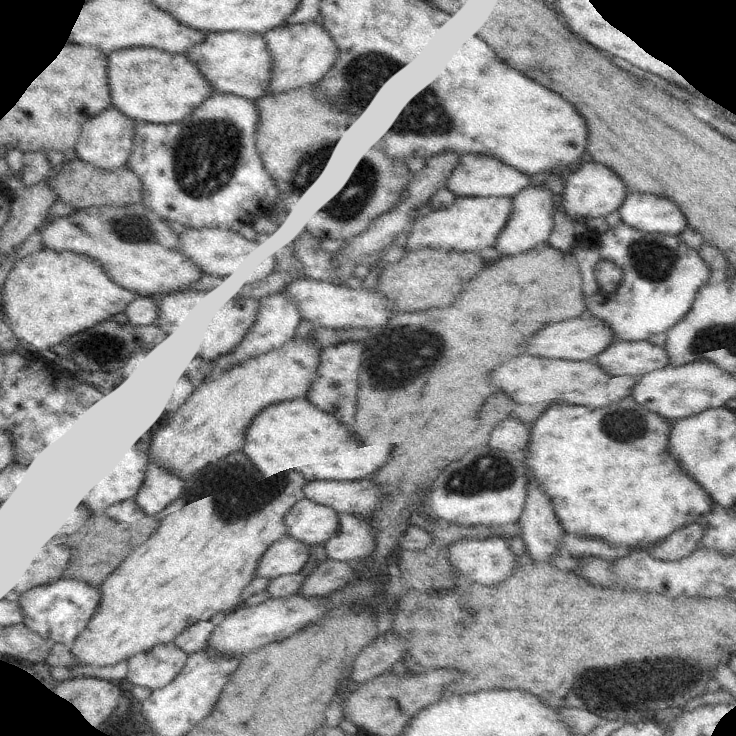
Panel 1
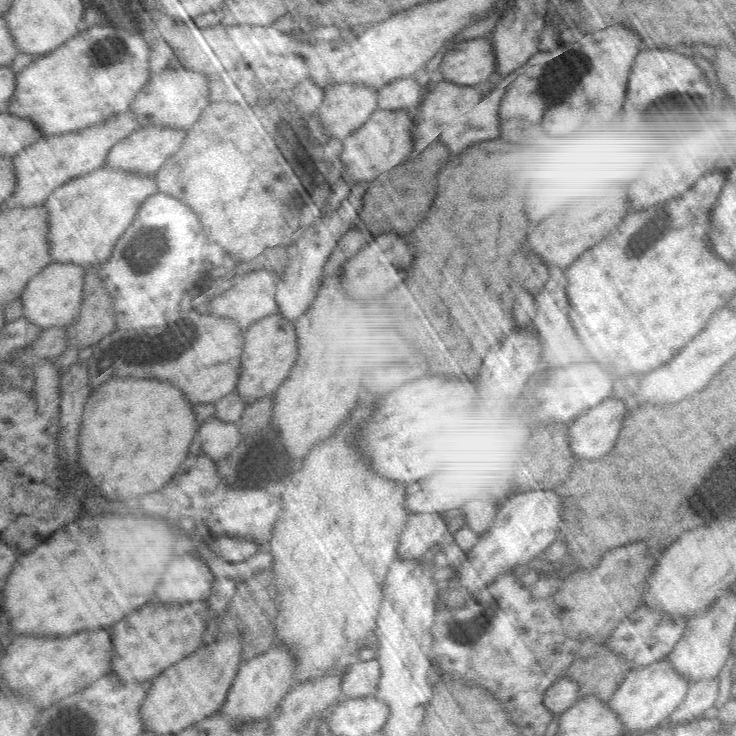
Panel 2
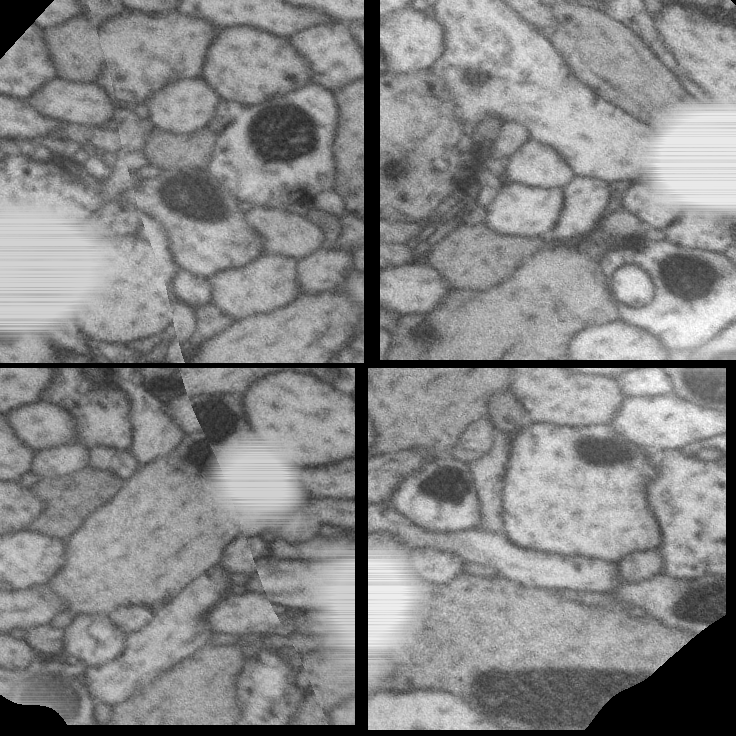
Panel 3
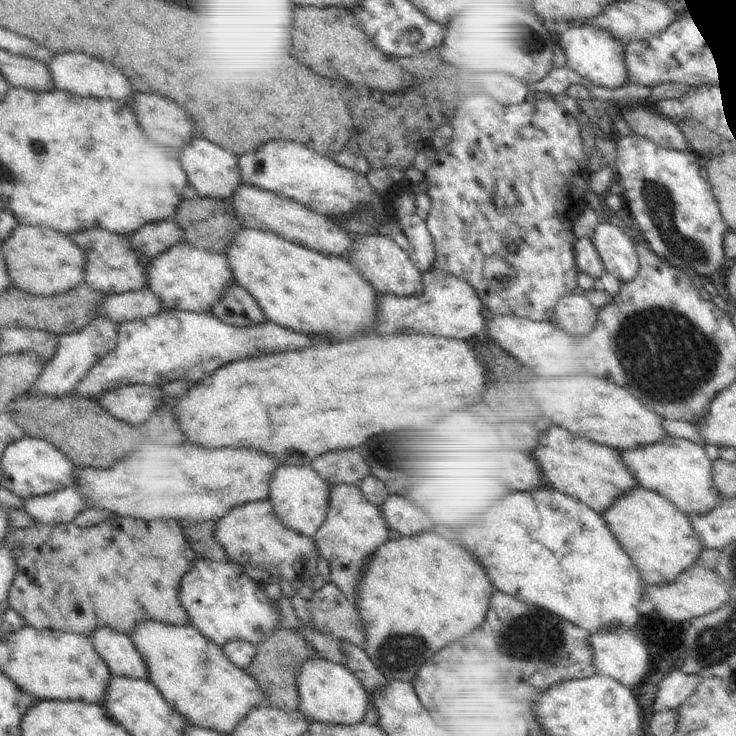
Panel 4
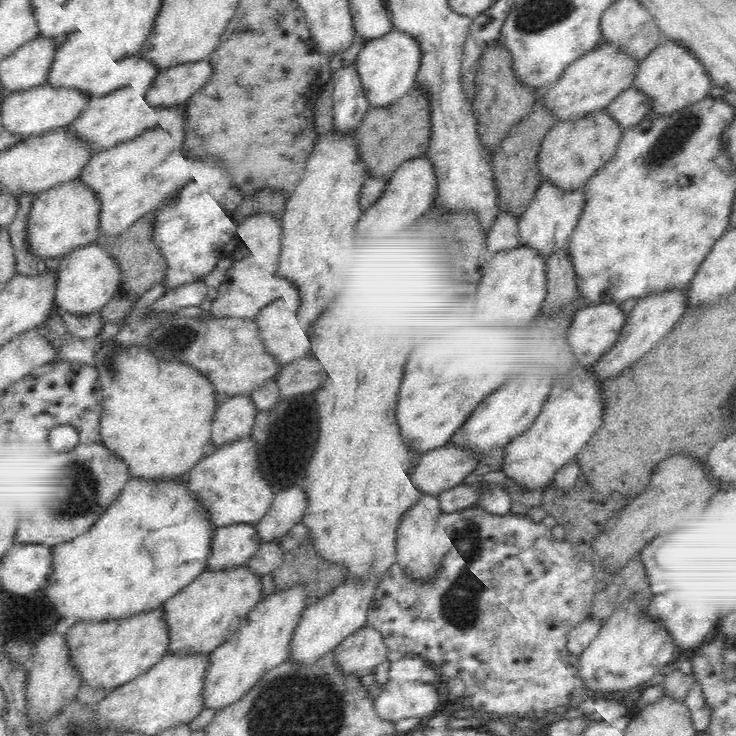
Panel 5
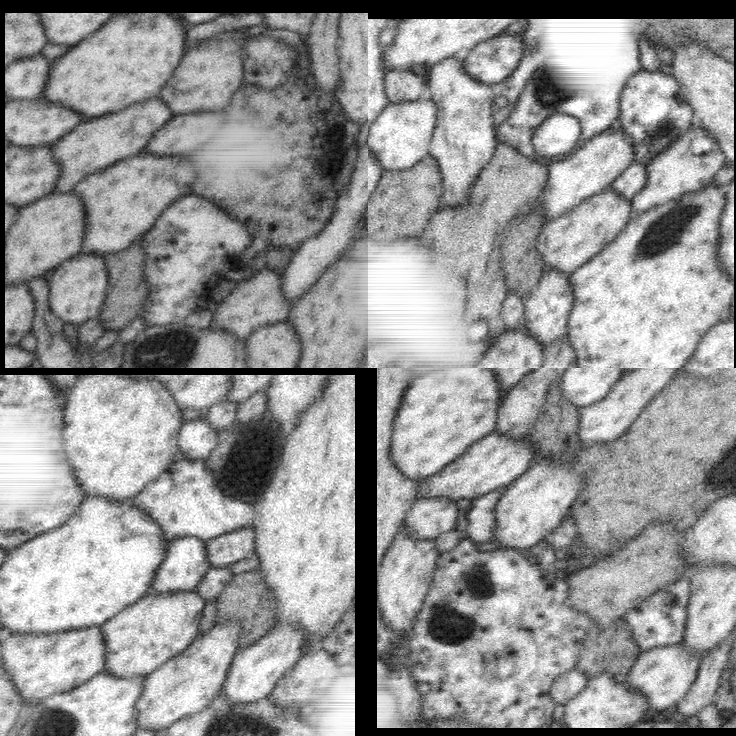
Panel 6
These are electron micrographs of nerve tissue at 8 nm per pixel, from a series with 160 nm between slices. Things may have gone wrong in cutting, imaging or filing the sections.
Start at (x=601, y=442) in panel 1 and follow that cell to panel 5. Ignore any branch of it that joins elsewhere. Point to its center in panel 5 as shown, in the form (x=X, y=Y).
(x=650, y=216)

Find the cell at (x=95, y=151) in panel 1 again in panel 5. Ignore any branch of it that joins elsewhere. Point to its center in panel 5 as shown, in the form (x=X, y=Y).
(x=86, y=279)

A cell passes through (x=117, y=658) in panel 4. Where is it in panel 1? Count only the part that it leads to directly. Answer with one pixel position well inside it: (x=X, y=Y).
(x=237, y=63)

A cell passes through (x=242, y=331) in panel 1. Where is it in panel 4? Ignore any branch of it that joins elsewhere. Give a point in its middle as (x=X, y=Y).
(x=298, y=495)

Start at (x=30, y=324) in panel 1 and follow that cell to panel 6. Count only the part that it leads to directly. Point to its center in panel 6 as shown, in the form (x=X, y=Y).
(x=119, y=433)

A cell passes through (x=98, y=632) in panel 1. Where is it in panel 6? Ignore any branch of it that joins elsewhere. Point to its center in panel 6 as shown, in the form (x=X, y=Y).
(x=315, y=528)

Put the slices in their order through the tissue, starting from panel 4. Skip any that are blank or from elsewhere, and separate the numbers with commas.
4, 5, 6, 2, 3, 1

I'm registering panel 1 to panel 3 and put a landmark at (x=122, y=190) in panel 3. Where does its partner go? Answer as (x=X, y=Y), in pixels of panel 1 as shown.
(x=53, y=196)

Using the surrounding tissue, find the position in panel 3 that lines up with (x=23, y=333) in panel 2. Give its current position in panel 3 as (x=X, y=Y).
(x=145, y=108)

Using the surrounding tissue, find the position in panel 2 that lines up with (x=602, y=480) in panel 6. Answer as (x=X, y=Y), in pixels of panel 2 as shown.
(x=606, y=480)

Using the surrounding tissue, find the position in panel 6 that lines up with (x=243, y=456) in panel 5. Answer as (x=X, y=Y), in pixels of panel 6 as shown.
(x=213, y=460)

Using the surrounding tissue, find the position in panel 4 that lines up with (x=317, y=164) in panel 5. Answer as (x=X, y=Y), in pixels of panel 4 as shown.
(x=169, y=504)

